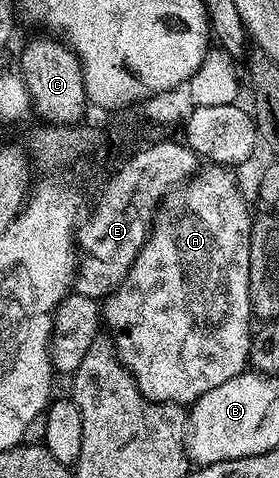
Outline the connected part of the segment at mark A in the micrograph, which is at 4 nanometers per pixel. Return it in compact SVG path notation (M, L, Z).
M208 164L199 172L192 175L187 182L181 182L175 186L169 194L165 194L156 210L156 217L152 220L152 228L148 239L144 241L144 247L138 252L130 272L118 284L118 288L112 291L102 302L102 322L110 335L113 346L116 347L116 356L127 370L132 374L142 396L152 402L174 402L179 404L191 404L196 402L206 392L218 388L218 384L226 384L234 376L245 373L248 366L248 353L254 333L254 315L248 289L250 288L250 232L254 214L248 211L248 202L236 183L236 178L231 169Z

